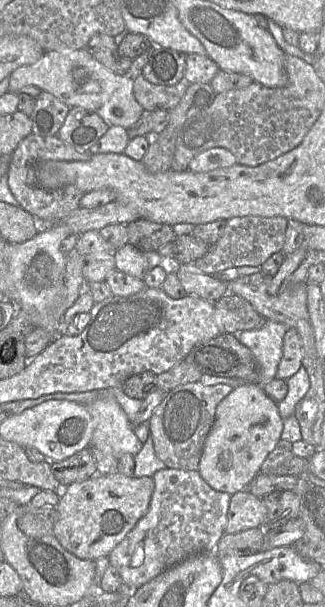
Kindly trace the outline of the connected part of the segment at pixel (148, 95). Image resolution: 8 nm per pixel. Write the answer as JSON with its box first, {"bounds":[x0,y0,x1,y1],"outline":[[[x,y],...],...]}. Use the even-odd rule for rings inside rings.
{"bounds":[133,73,187,112],"outline":[[[140,73],[134,80],[133,95],[136,101],[143,107],[146,112],[153,112],[156,110],[171,110],[178,105],[184,93],[187,90],[187,83],[185,77],[174,86],[155,85],[147,81]]]}

